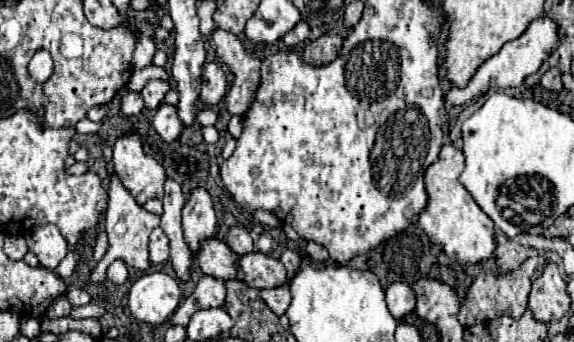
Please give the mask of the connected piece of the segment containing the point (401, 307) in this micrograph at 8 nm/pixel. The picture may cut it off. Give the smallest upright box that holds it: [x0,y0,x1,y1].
[385,283,415,321]

